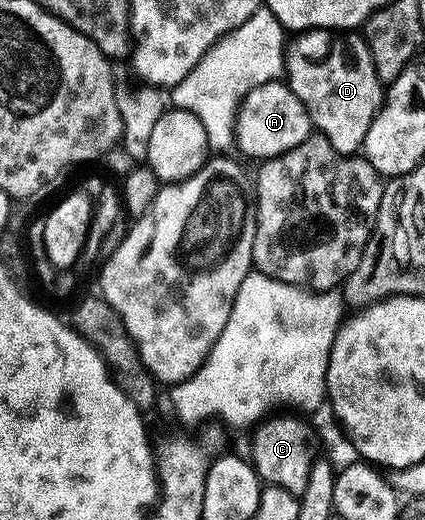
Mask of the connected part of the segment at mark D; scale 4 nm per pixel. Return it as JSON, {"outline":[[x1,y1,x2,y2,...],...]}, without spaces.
{"outline":[[310,28,296,39,287,50,289,89,303,102,314,129,331,142,334,150,344,156,360,153,386,93,364,35,353,30,334,34,327,28]]}

